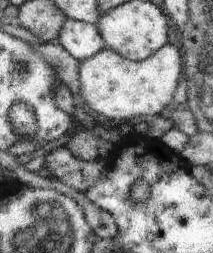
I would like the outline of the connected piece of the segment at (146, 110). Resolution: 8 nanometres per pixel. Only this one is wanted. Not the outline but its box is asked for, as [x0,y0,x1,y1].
[78,43,182,119]

